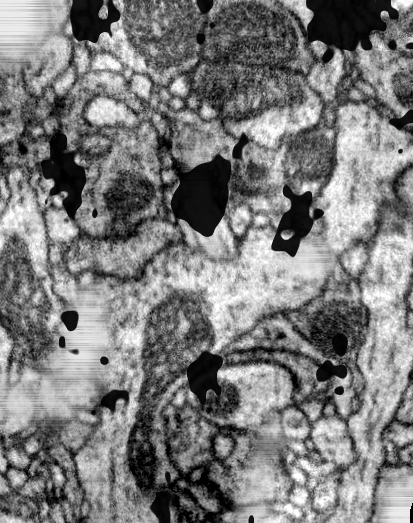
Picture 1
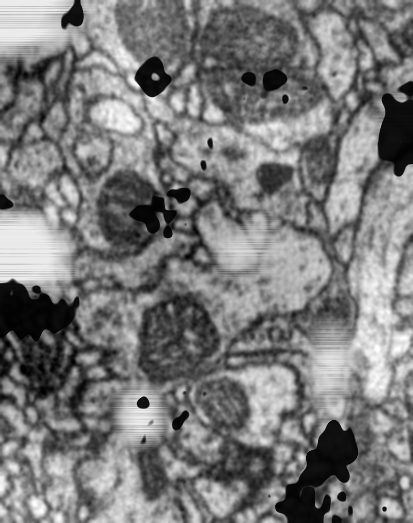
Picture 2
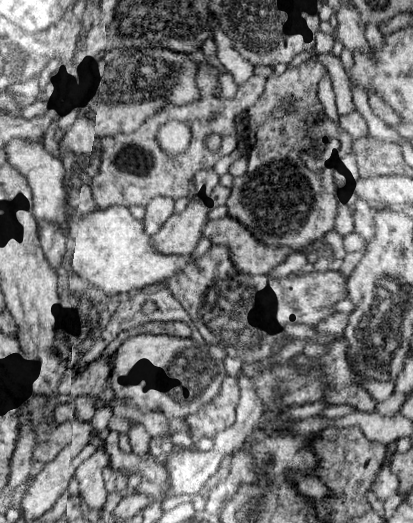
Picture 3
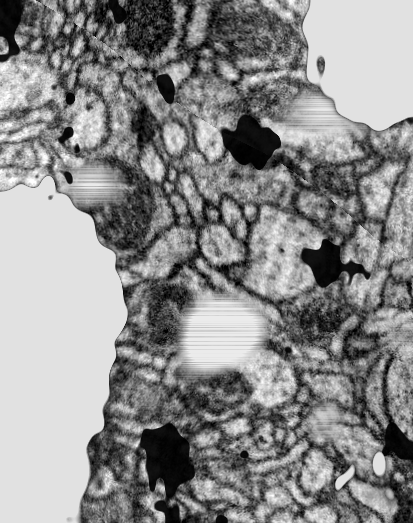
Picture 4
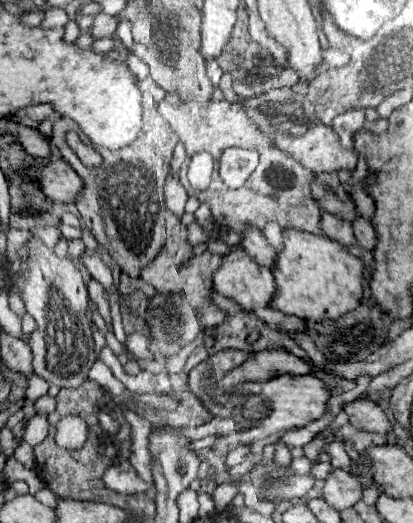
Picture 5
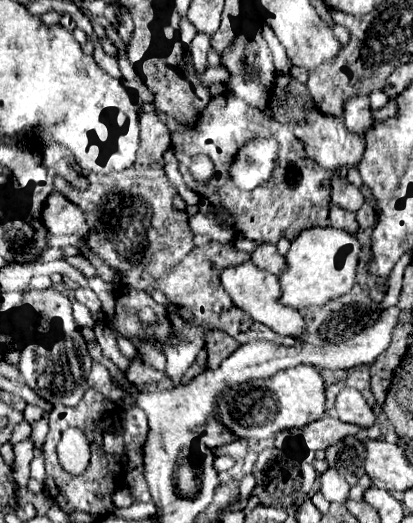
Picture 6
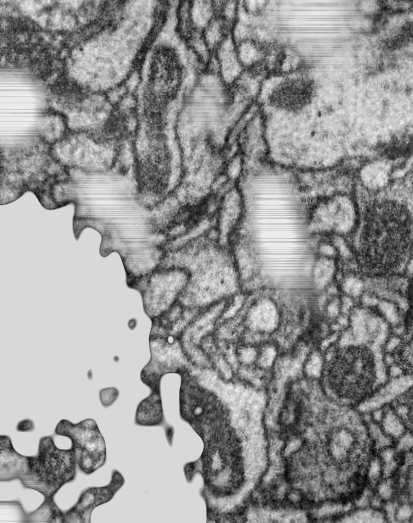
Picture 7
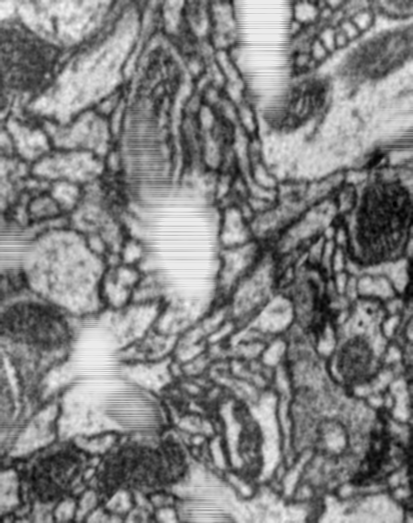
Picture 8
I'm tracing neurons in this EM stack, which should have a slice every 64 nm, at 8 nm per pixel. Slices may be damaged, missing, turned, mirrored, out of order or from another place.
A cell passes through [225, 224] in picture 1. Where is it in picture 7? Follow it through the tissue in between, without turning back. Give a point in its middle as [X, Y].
[153, 296]

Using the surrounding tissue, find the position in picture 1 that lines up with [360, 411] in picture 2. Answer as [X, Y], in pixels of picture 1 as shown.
[367, 415]

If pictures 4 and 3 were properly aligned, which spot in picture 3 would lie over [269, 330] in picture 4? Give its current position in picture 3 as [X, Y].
[129, 317]

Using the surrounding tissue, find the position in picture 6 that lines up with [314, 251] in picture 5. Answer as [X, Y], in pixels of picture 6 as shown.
[316, 246]

